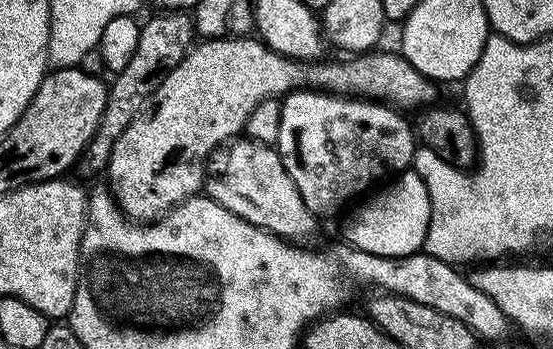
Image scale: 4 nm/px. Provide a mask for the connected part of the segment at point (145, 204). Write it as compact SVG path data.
M221 37L197 42L184 56L181 63L170 72L156 90L154 106L147 113L141 114L118 137L114 144L114 153L110 161L106 178L116 203L121 211L133 221L155 221L163 219L172 208L201 194L206 183L204 166L208 163L208 154L224 142L235 140L241 134L258 103L273 97L283 97L297 89L315 89L349 97L371 99L389 104L397 109L416 107L423 109L435 104L437 84L427 79L403 54L391 55L388 51L373 50L360 53L355 57L340 57L337 63L325 61L297 61L287 55L271 51L256 37Z

